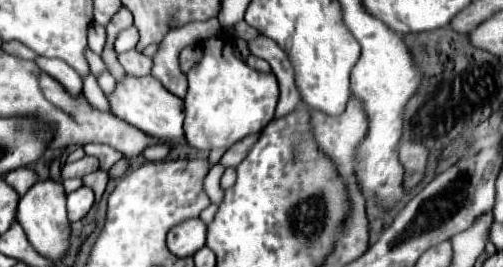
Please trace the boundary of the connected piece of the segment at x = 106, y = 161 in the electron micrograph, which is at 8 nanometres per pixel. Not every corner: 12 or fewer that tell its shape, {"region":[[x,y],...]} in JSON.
{"region":[[83,145],[87,155],[97,157],[101,169],[109,169],[117,151],[105,145]]}

